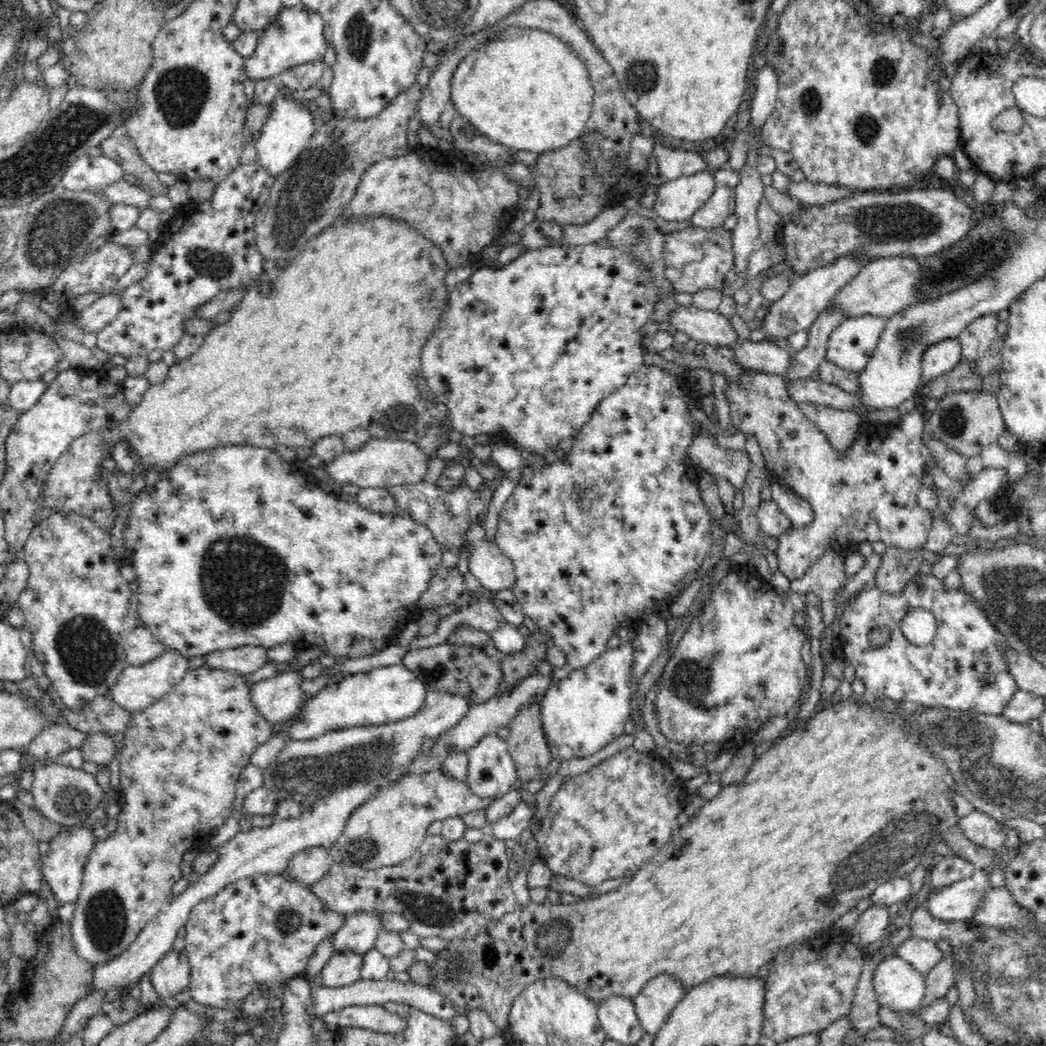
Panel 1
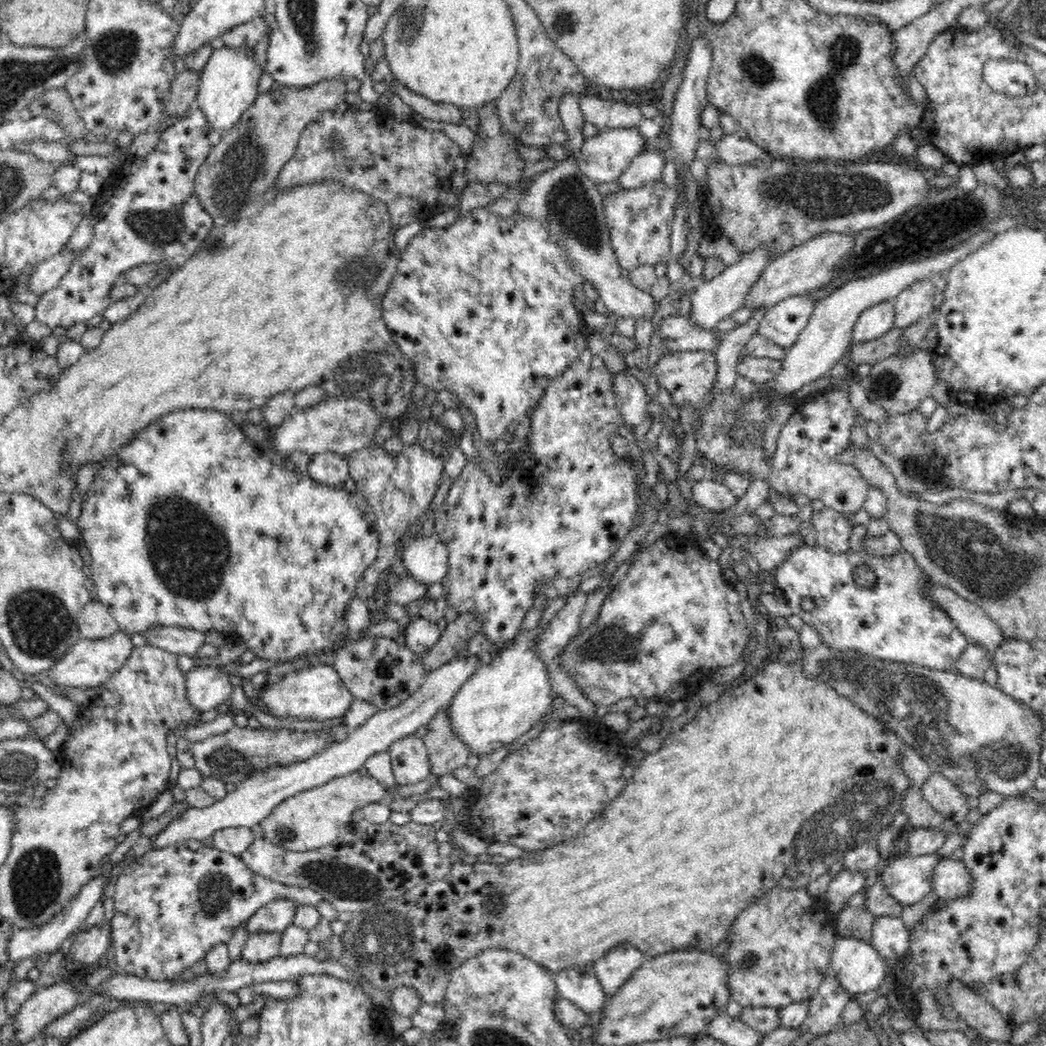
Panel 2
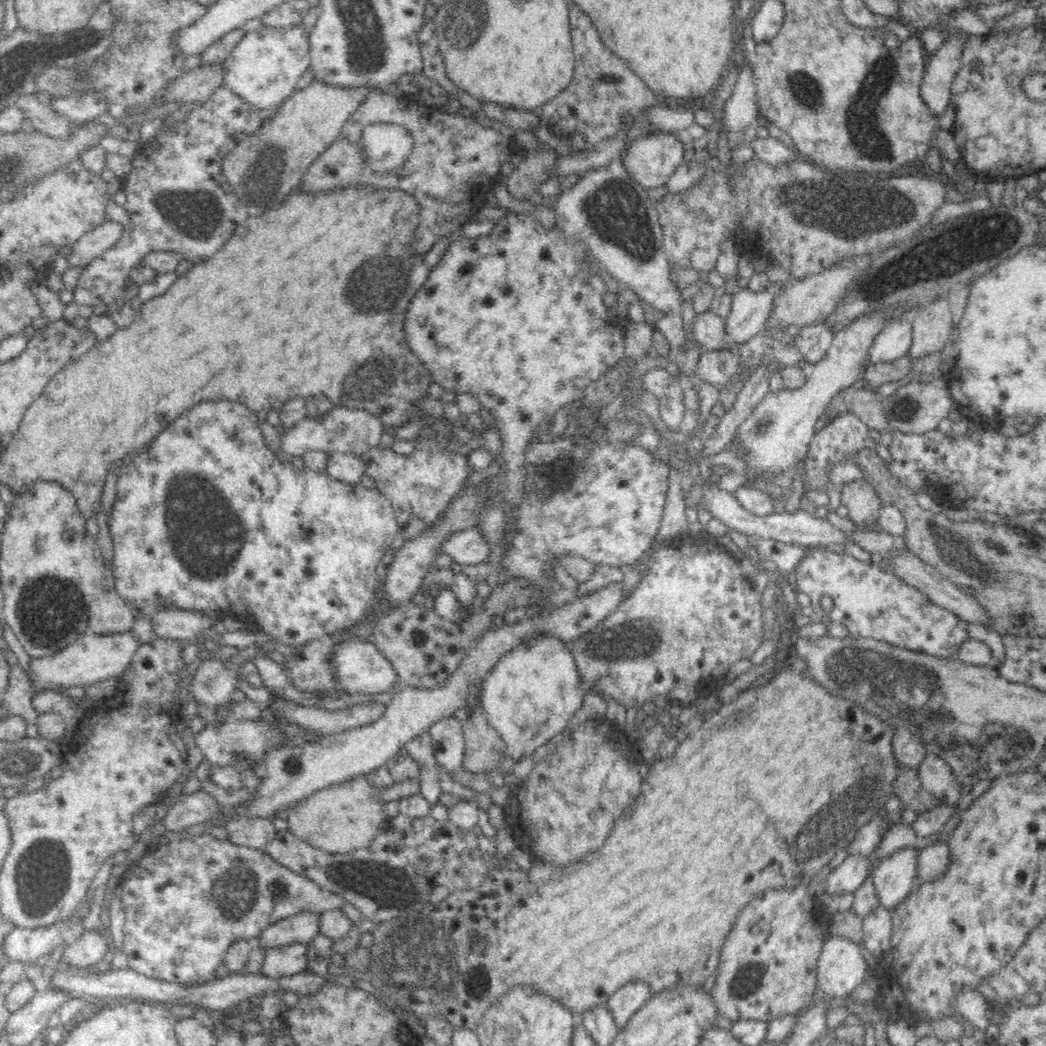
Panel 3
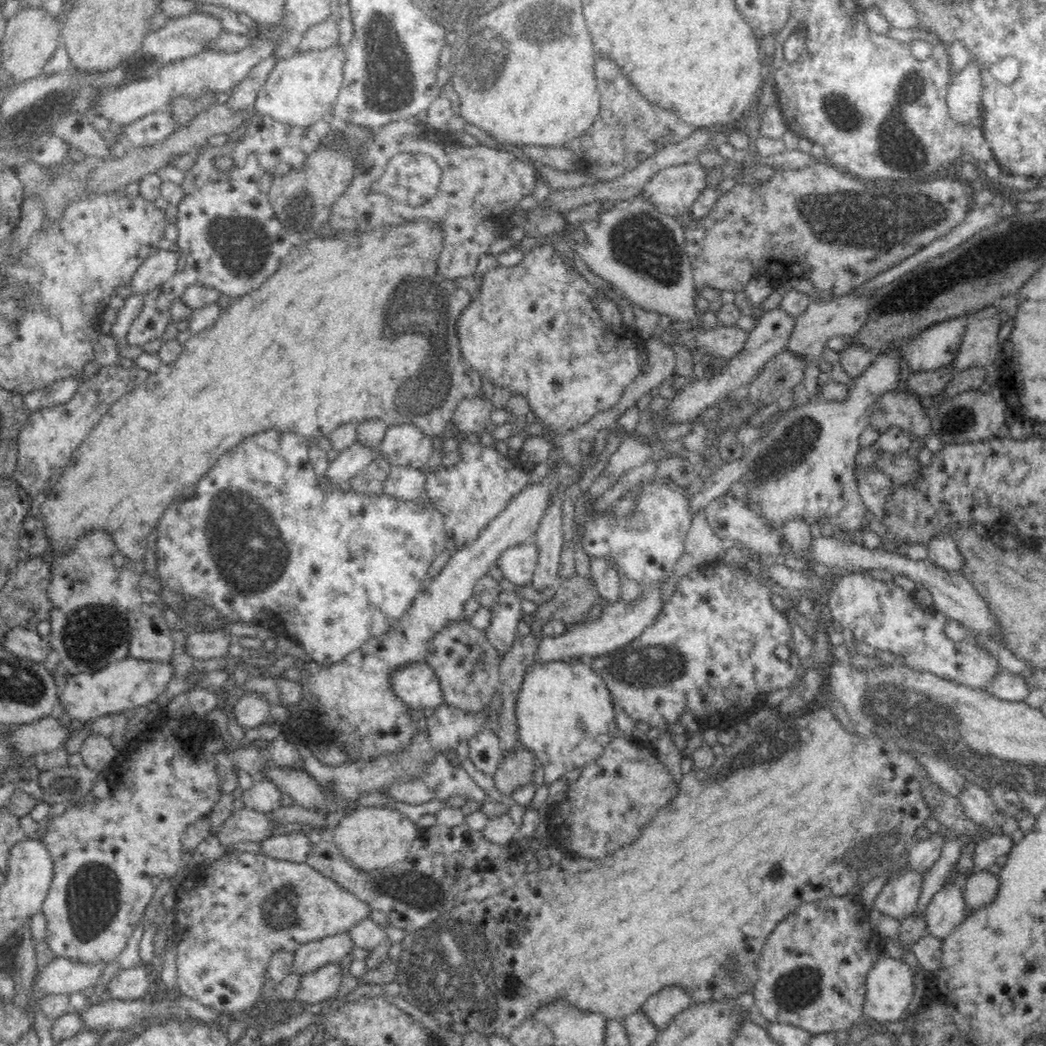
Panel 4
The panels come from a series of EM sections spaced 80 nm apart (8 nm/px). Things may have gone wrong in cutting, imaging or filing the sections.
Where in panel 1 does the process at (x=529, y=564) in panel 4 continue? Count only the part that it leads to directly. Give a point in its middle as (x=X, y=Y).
(x=495, y=571)

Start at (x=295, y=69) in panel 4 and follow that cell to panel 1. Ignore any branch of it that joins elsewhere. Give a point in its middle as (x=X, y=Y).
(x=289, y=129)

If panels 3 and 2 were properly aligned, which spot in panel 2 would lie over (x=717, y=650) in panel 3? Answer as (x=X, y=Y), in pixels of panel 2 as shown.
(x=696, y=651)

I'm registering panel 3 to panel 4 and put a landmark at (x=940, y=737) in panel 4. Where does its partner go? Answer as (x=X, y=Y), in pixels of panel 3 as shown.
(x=900, y=702)

